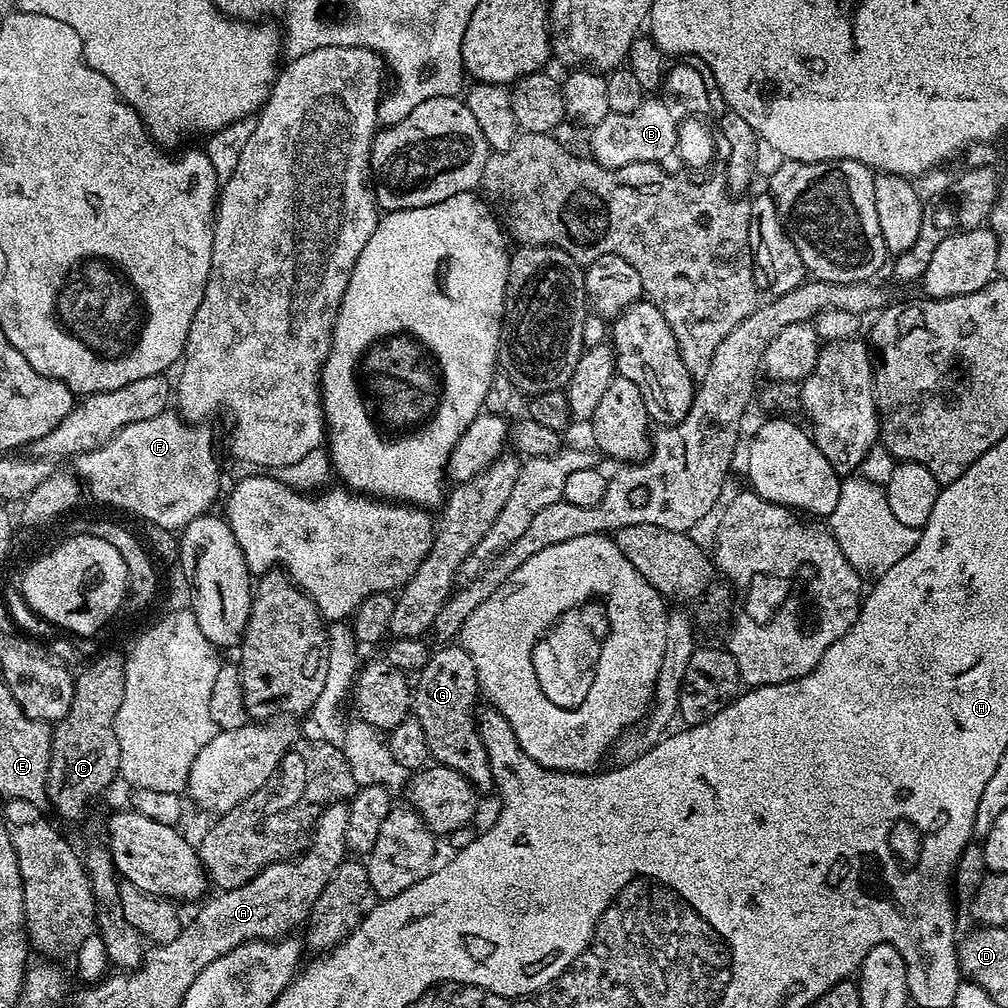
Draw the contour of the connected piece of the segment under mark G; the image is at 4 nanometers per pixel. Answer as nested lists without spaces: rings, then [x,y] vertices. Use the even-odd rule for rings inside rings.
[[[449,642],[429,655],[426,666],[415,677],[412,712],[422,726],[422,734],[426,734],[431,759],[437,764],[445,764],[450,770],[458,770],[458,774],[466,777],[473,788],[483,790],[491,789],[493,783],[490,758],[476,729],[476,696],[478,700],[474,662],[470,662],[470,654],[466,654],[459,643]]]

